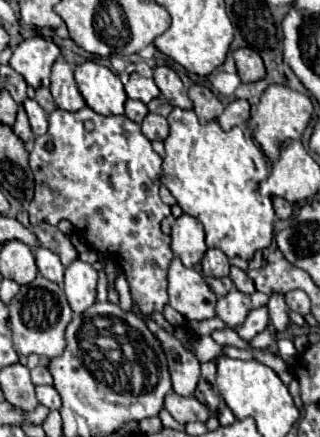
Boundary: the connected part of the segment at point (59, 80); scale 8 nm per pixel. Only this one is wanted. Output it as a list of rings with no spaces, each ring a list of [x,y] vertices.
[[[58,58],[52,66],[52,84],[50,84],[50,92],[56,100],[56,106],[62,108],[62,110],[68,110],[68,112],[76,112],[80,108],[86,106],[78,86],[76,86],[76,80],[74,80],[74,72],[72,72],[72,66],[64,60],[64,58]]]

